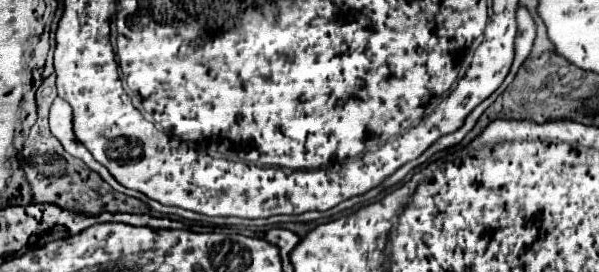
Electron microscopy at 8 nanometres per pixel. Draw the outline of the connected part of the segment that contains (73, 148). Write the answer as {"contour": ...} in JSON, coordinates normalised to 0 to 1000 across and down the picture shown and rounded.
{"contour":[[[92,360],[88,390],[85,390],[85,419],[82,419],[82,463],[88,500],[105,529],[105,544],[119,566],[129,574],[132,588],[139,588],[152,625],[159,625],[169,654],[172,640],[182,647],[182,625],[175,610],[169,610],[152,559],[125,507],[122,493],[122,404],[115,390],[115,375],[109,375],[105,360]]]}

